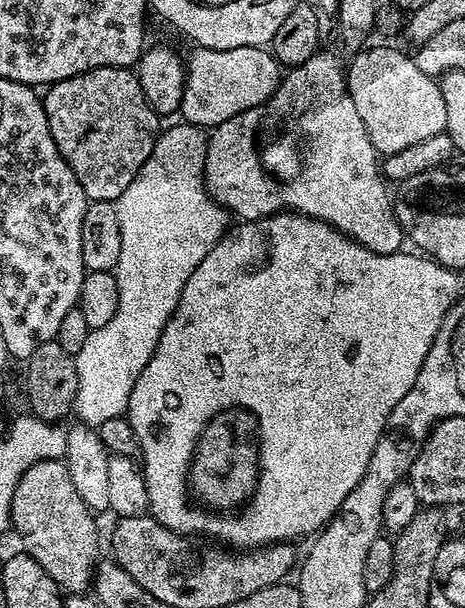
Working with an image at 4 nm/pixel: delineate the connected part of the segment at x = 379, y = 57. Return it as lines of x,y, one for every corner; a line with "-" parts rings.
365,46
346,64
348,93
354,98
354,107
362,117
362,126
370,134
381,157
398,154
408,146
418,146
426,138
445,131
446,105
439,83
418,70
415,59
396,48

